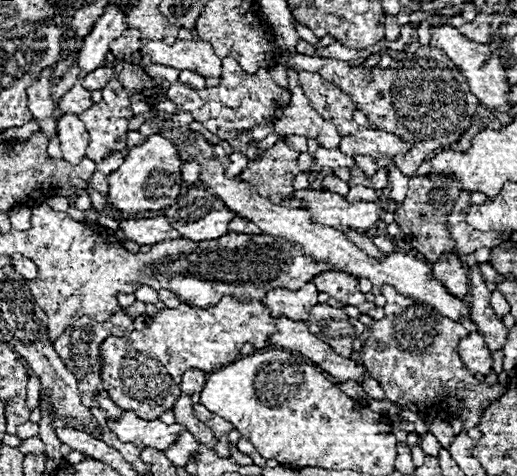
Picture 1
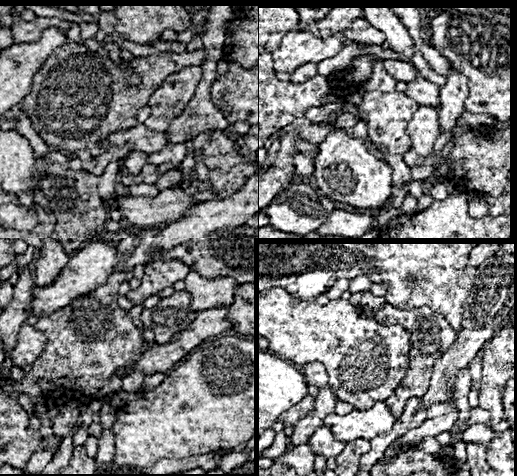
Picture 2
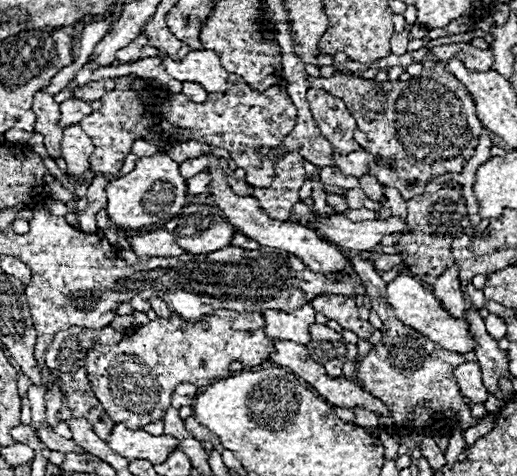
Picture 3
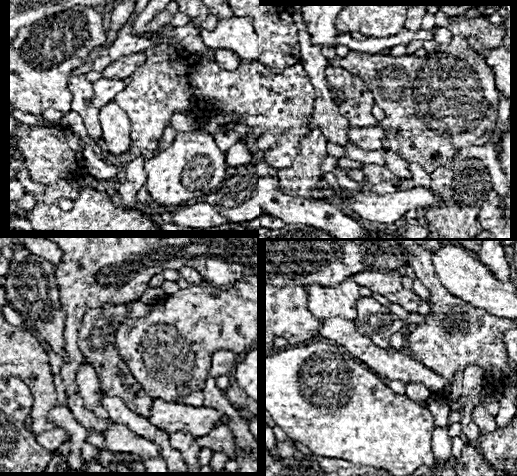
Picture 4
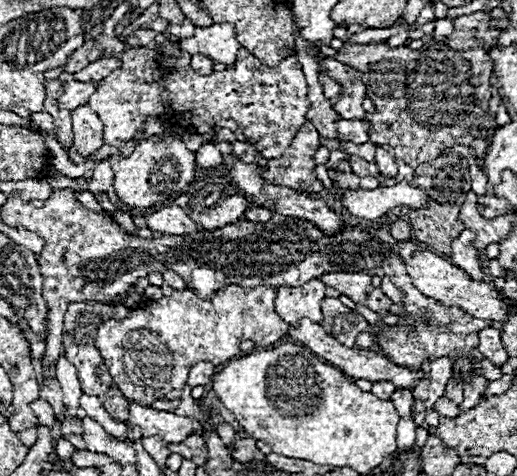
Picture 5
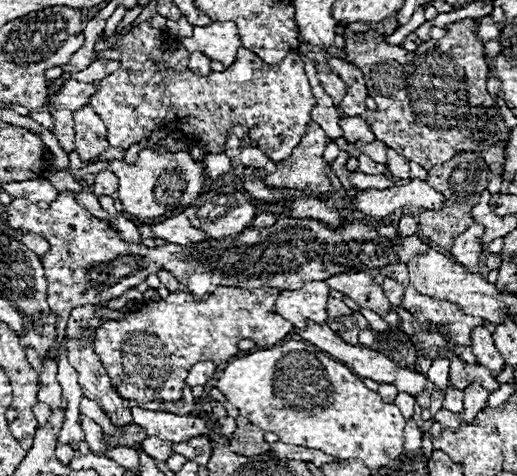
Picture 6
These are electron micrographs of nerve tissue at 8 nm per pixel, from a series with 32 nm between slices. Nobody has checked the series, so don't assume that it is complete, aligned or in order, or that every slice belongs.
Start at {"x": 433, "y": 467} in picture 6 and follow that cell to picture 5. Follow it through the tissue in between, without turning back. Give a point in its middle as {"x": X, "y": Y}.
{"x": 438, "y": 460}

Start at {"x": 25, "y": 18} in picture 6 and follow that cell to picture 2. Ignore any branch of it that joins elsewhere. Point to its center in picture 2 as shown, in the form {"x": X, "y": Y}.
{"x": 503, "y": 77}

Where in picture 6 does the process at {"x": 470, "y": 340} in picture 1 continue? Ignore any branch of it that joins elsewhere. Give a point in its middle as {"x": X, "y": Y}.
{"x": 486, "y": 354}

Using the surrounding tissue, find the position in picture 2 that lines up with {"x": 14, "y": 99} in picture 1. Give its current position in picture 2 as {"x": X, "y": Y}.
{"x": 482, "y": 87}

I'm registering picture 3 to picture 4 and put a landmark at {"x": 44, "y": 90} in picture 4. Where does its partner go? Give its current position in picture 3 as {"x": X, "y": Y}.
{"x": 9, "y": 109}

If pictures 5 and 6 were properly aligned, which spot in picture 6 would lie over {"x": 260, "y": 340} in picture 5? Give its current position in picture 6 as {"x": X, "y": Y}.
{"x": 261, "y": 338}

